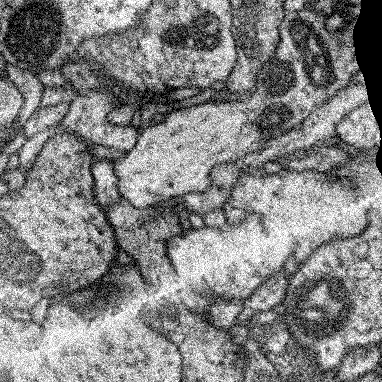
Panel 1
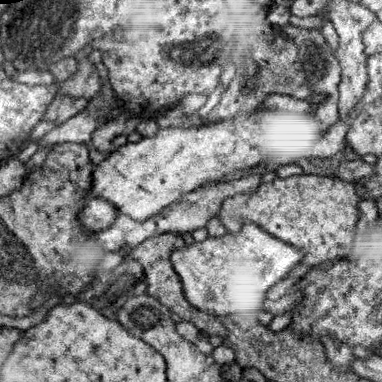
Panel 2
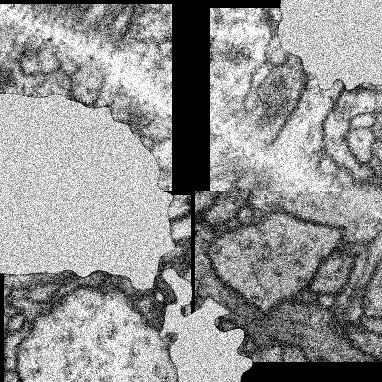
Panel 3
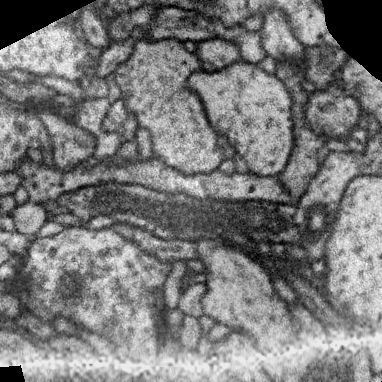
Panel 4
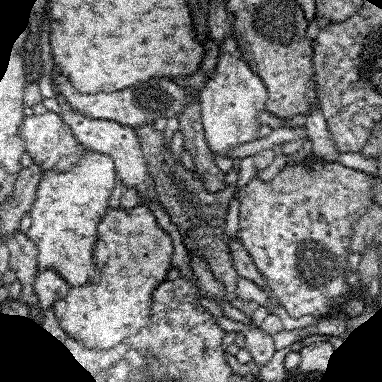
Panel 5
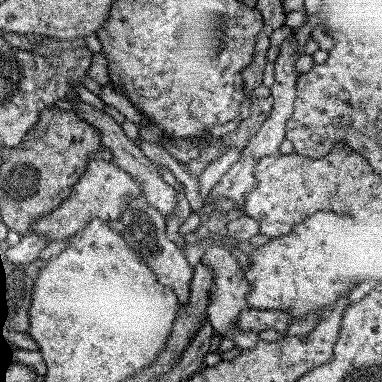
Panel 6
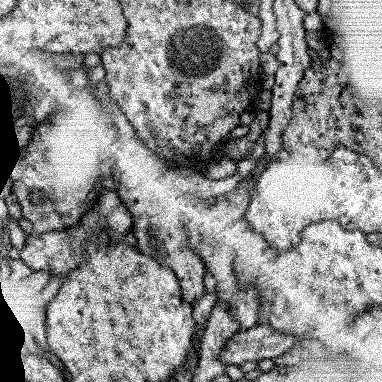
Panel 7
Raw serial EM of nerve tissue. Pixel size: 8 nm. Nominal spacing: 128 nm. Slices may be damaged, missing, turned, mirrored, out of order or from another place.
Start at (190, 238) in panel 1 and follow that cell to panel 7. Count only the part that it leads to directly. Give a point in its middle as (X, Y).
(333, 275)

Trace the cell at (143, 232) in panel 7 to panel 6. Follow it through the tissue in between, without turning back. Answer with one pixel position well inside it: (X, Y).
(145, 230)

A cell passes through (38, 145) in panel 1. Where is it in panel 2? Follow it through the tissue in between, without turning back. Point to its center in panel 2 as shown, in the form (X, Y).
(80, 129)

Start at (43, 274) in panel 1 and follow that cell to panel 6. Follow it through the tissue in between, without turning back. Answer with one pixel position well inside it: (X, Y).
(35, 180)

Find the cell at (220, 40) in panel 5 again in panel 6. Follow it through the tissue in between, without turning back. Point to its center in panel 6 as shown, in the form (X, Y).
(30, 248)

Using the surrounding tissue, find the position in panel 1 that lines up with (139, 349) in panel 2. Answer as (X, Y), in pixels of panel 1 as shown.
(150, 334)

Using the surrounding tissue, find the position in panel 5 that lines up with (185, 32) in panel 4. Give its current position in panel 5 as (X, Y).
(43, 315)

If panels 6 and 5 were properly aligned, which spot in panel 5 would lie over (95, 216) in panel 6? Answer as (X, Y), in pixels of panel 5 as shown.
(216, 70)

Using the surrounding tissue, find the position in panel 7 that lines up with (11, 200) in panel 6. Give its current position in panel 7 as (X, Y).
(32, 222)

